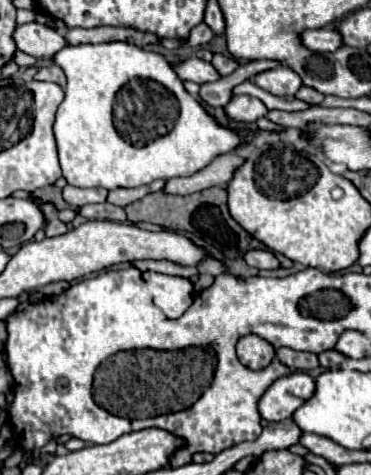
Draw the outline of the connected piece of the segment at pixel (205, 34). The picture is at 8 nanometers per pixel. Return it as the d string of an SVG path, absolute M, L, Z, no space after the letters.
M200 23L200 25L196 25L196 27L190 31L188 45L190 45L190 47L200 47L200 45L206 45L212 37L214 37L212 29L210 29L206 23Z

